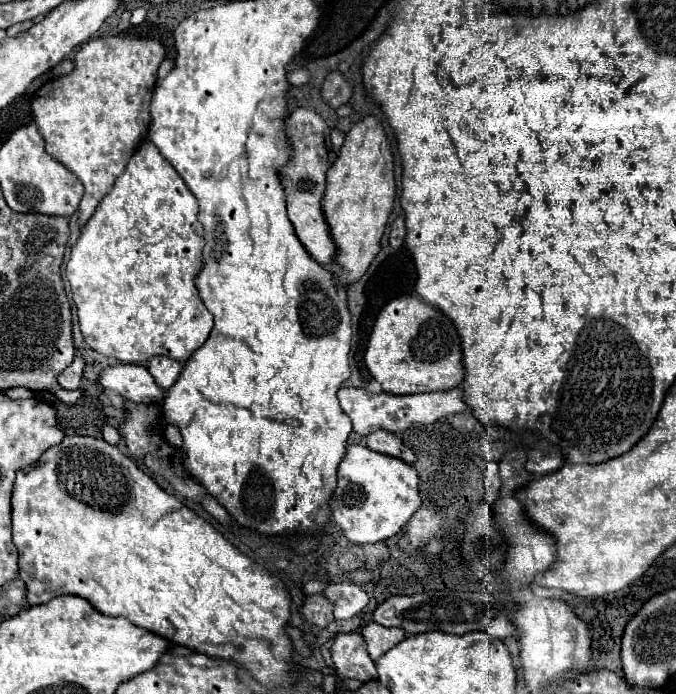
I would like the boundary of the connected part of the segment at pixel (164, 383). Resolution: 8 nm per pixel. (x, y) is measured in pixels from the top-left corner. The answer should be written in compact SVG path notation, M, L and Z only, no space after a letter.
M152 357L148 361L148 371L152 373L156 385L160 385L160 389L168 391L176 383L176 379L180 375L182 363L168 361L168 357Z

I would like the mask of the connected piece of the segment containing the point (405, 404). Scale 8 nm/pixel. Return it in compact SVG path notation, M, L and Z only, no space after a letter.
M342 387L338 391L338 401L342 411L352 419L354 431L360 437L374 433L376 429L384 429L390 433L404 433L416 425L430 425L442 417L462 413L468 407L462 401L462 387L452 391L438 391L438 393L424 393L424 395L388 395L388 393L370 393L358 387Z

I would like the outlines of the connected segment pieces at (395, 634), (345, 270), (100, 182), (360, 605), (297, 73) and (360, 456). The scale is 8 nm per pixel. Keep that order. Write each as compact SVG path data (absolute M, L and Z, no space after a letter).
M376 621L368 623L364 629L362 629L362 635L368 643L368 653L370 657L376 661L378 657L382 657L388 649L392 649L394 645L398 645L406 633L402 629L396 629L396 627L384 627Z
M364 117L346 133L338 159L326 173L326 195L322 199L322 213L336 245L334 263L340 267L334 273L334 281L342 283L342 287L358 281L380 251L380 239L394 205L394 193L394 157L390 143L380 123L374 117Z
M100 37L88 41L76 53L76 69L70 75L44 83L32 99L38 131L46 141L46 151L62 165L74 171L82 185L84 197L80 201L80 225L92 217L100 199L112 189L116 177L124 173L128 159L134 155L136 145L146 137L150 125L150 101L156 85L158 65L164 61L164 47L154 39L132 37Z
M330 583L324 595L334 603L336 619L350 619L368 605L368 595L352 583Z
M297 67L288 73L288 81L294 87L301 87L309 80L310 74L304 67Z
M350 445L350 447L346 447L346 455L338 467L338 487L330 499L332 523L336 527L340 527L352 543L386 541L388 537L392 537L400 529L404 529L404 525L412 519L412 515L420 507L418 483L420 483L420 477L412 465L408 465L396 457L374 453L374 451L366 449L364 445Z

